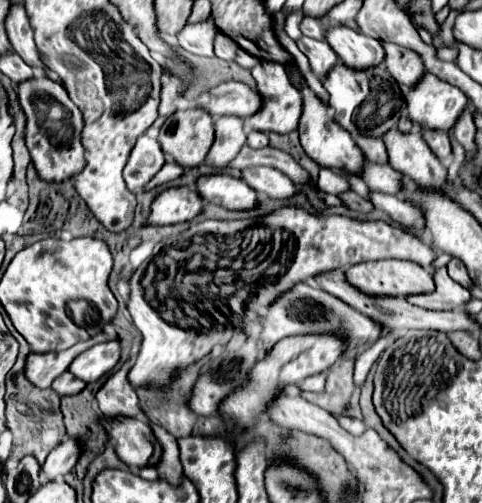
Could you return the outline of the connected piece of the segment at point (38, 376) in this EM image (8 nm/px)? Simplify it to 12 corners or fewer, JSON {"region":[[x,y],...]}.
{"region":[[98,332],[62,352],[30,354],[26,376],[38,388],[70,368],[70,360],[94,344],[118,340]]}

